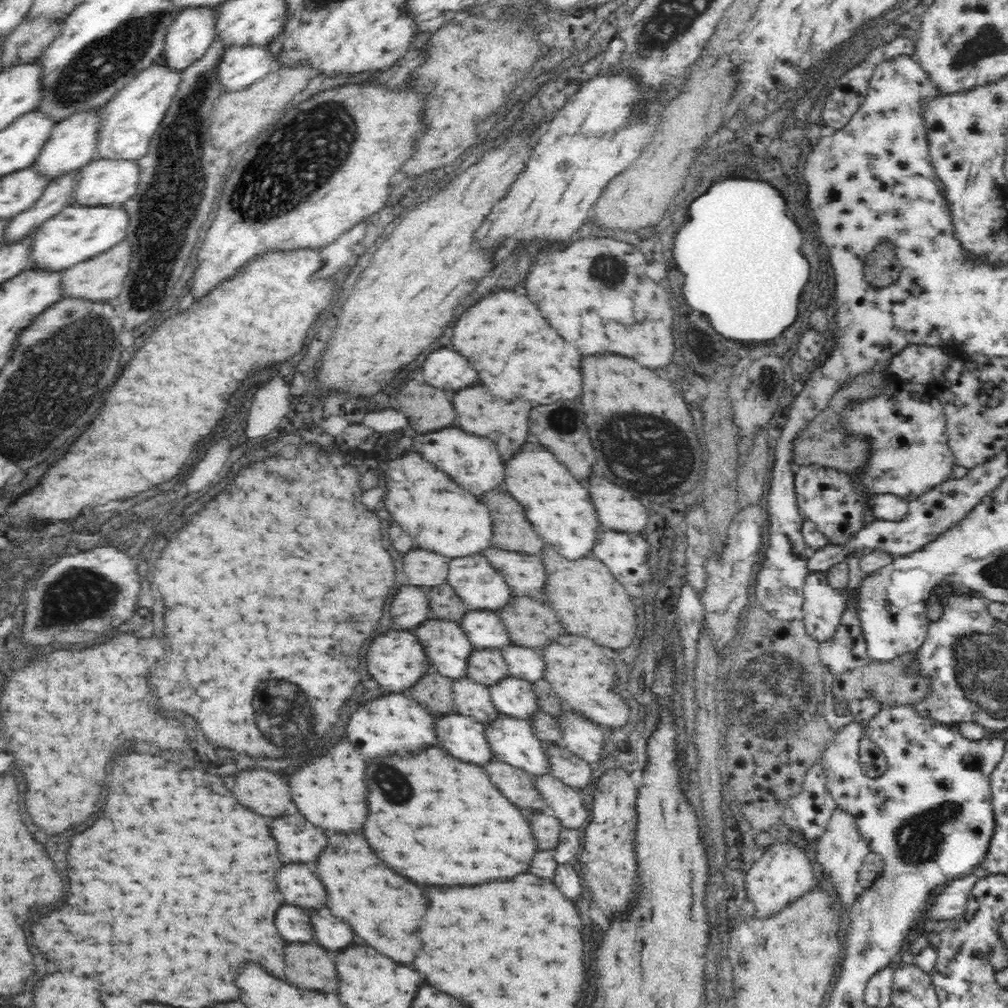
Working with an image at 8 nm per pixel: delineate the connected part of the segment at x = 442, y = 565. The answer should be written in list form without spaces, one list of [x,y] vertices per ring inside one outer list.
[[[412,550],[404,554],[404,572],[410,576],[412,584],[438,586],[448,578],[448,562],[450,560],[446,556],[426,550]]]

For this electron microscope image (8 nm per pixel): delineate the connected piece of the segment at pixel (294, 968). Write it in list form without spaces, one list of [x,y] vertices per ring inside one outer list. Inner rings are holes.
[[[290,944],[286,948],[286,978],[300,988],[338,990],[336,966],[328,952],[316,944]]]

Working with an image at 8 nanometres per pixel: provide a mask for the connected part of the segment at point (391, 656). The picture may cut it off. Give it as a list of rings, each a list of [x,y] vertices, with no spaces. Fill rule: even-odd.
[[[410,630],[388,632],[380,638],[376,638],[370,646],[370,652],[368,652],[368,670],[370,670],[370,674],[380,682],[380,686],[384,686],[392,692],[400,692],[402,688],[410,688],[410,686],[418,684],[418,680],[422,676],[426,676],[430,666],[432,666],[432,662],[428,660],[422,642]]]

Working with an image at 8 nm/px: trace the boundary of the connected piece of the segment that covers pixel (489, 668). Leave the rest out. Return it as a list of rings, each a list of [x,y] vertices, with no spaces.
[[[476,650],[470,656],[466,674],[476,683],[487,685],[489,688],[511,676],[500,650]]]

